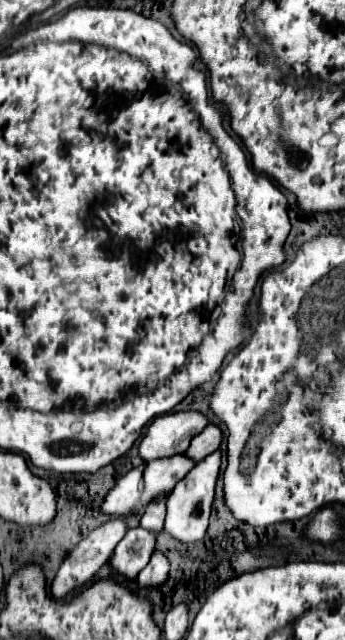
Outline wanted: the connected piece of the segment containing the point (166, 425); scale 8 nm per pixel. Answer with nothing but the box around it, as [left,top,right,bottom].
[138,410,208,460]

